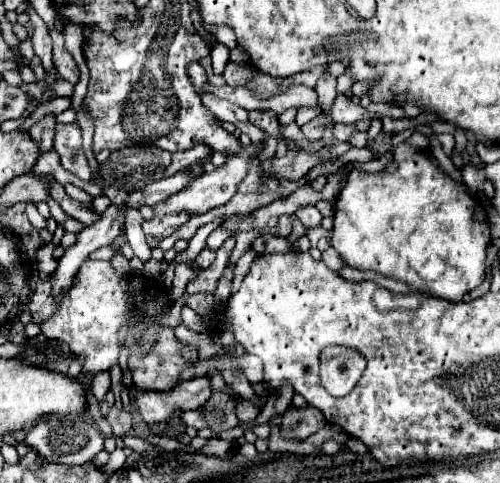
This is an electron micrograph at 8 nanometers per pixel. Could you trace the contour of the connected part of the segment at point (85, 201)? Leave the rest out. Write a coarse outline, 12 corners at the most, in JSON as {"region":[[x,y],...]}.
{"region":[[65,184],[65,190],[73,200],[81,202],[85,208],[93,208],[93,198],[85,190]]}

